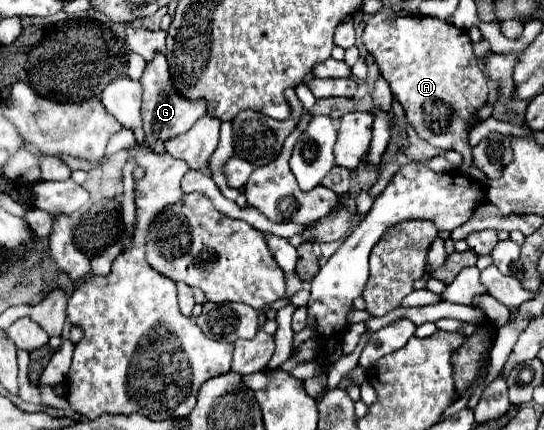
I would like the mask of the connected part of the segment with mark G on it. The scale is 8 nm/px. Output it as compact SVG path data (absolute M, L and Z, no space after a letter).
M156 54L144 68L144 74L140 78L142 84L142 120L144 120L144 132L146 132L146 140L150 142L150 146L154 144L154 140L168 140L174 138L182 132L186 132L194 120L198 120L202 114L206 114L206 100L196 98L190 100L186 96L182 96L168 72L168 60L164 54Z

